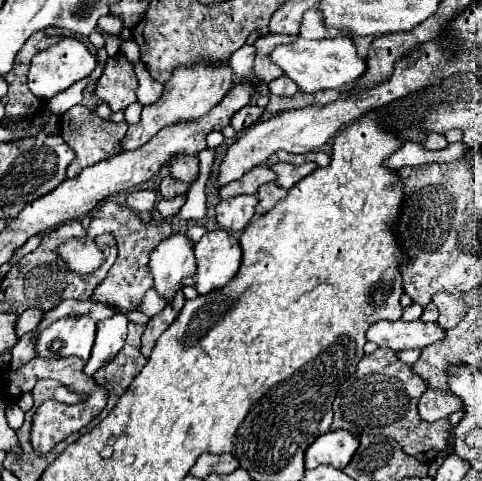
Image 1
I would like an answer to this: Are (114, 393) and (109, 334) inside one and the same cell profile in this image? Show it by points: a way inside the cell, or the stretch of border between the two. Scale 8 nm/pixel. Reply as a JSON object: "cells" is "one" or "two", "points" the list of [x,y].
{"cells":"two","points":[[93,378],[93,375],[103,365],[112,361],[116,357],[116,353],[120,353],[123,345],[127,342],[128,325],[130,322]]}

